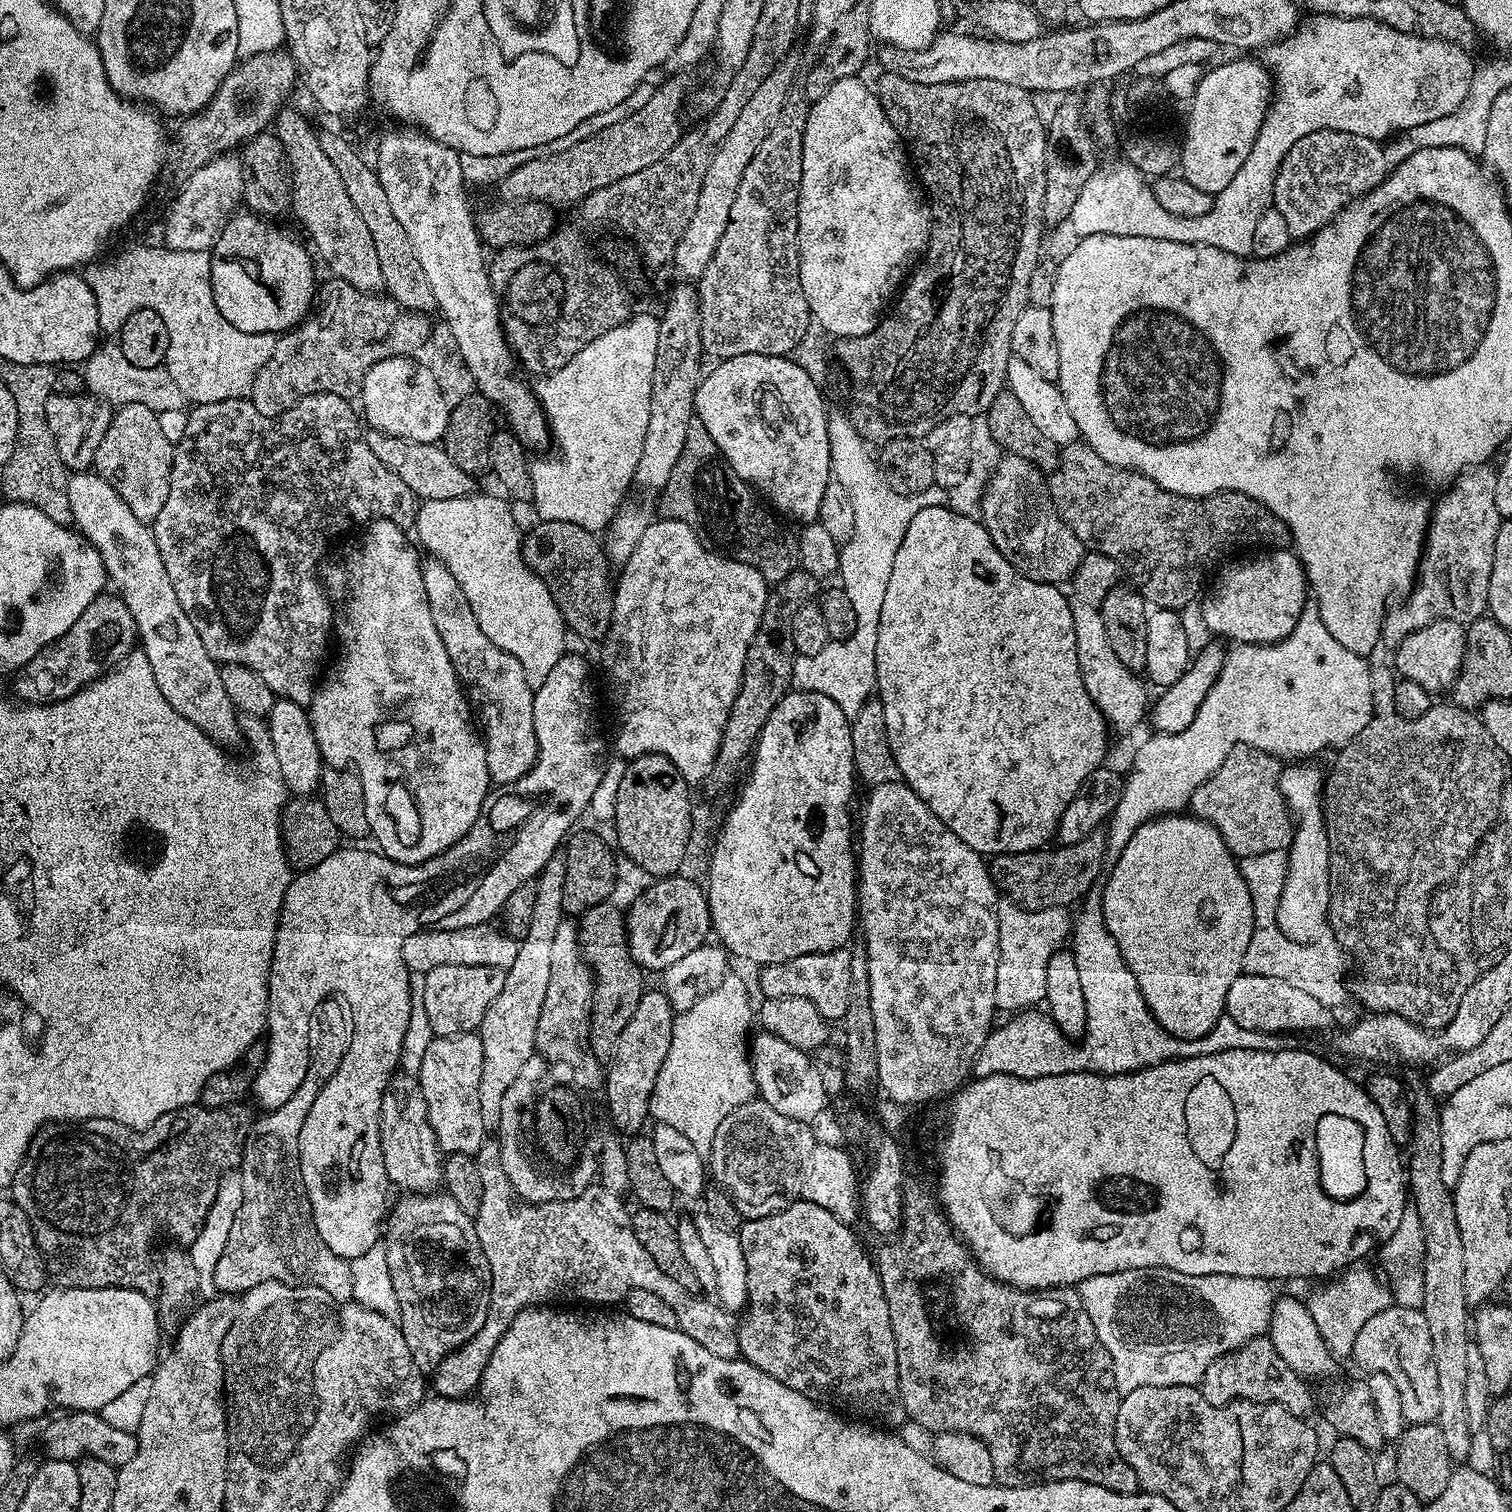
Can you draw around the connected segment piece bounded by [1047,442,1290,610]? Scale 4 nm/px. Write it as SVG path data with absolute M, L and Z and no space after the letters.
M1077 442L1075 444L1066 444L1059 449L1059 453L1060 453L1060 464L1057 466L1056 471L1051 473L1051 475L1047 477L1047 481L1048 481L1048 489L1050 490L1050 494L1052 495L1052 501L1054 501L1054 503L1056 504L1057 510L1060 511L1060 516L1063 518L1063 520L1065 520L1066 523L1068 523L1068 525L1070 526L1070 530L1074 530L1074 534L1081 540L1082 543L1084 543L1085 549L1087 549L1087 551L1097 552L1098 554L1106 554L1106 558L1114 558L1114 562L1117 564L1117 566L1119 566L1121 573L1128 575L1129 572L1129 574L1132 575L1132 580L1133 580L1133 581L1131 580L1131 583L1135 585L1135 587L1144 596L1145 601L1147 601L1147 603L1151 605L1153 609L1171 608L1175 610L1183 610L1182 608L1186 607L1187 604L1194 603L1196 600L1196 595L1198 595L1200 592L1200 583L1203 582L1204 575L1206 575L1207 572L1210 571L1211 568L1214 567L1215 564L1218 563L1219 560L1222 559L1223 556L1227 554L1227 552L1240 552L1243 550L1243 548L1254 547L1256 543L1268 544L1264 546L1271 546L1273 549L1276 550L1284 550L1289 547L1290 533L1288 527L1285 526L1285 524L1282 523L1281 520L1278 519L1278 517L1275 516L1275 514L1273 514L1273 512L1271 512L1269 508L1267 508L1266 506L1262 506L1254 498L1250 498L1246 494L1242 494L1241 492L1218 492L1214 496L1193 496L1193 497L1179 496L1178 494L1174 494L1170 490L1166 490L1162 486L1158 486L1150 478L1146 478L1140 472L1135 472L1134 469L1132 468L1119 468L1118 466L1114 466L1110 462L1106 462L1106 458L1102 458L1101 456L1099 456L1099 454L1097 454L1095 450L1093 450L1091 446L1089 446L1089 444L1083 442Z

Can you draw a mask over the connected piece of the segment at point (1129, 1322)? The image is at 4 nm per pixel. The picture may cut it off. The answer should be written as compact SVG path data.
M1139 1268L1138 1270L1122 1270L1114 1274L1098 1274L1091 1276L1078 1285L1080 1301L1090 1314L1090 1322L1094 1322L1094 1330L1106 1346L1110 1358L1114 1362L1114 1378L1120 1393L1138 1390L1138 1386L1186 1386L1187 1384L1199 1385L1201 1378L1206 1374L1206 1366L1214 1362L1218 1357L1225 1356L1227 1352L1234 1352L1257 1336L1267 1333L1268 1323L1272 1317L1272 1308L1276 1305L1277 1297L1272 1296L1273 1285L1263 1278L1242 1278L1230 1274L1206 1274L1205 1276L1191 1276L1190 1274L1178 1274L1178 1270L1166 1270L1165 1268Z

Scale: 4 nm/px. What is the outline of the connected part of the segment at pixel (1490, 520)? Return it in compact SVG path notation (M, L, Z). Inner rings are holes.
M1495 467L1469 468L1437 504L1435 501L1416 586L1403 601L1404 608L1389 611L1385 616L1383 635L1387 639L1389 636L1392 642L1402 641L1435 620L1453 620L1467 626L1485 615L1490 570L1494 570L1494 541L1498 539L1502 519L1498 502L1494 502L1495 485Z

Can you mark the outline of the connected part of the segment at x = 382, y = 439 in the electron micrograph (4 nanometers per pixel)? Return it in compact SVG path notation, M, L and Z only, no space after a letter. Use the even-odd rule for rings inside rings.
M375 430L369 431L366 439L370 450L374 450L374 458L378 458L378 462L398 474L398 478L402 478L402 482L406 482L406 486L421 501L462 498L473 491L473 477L460 466L454 466L454 462L439 443L410 442Z

